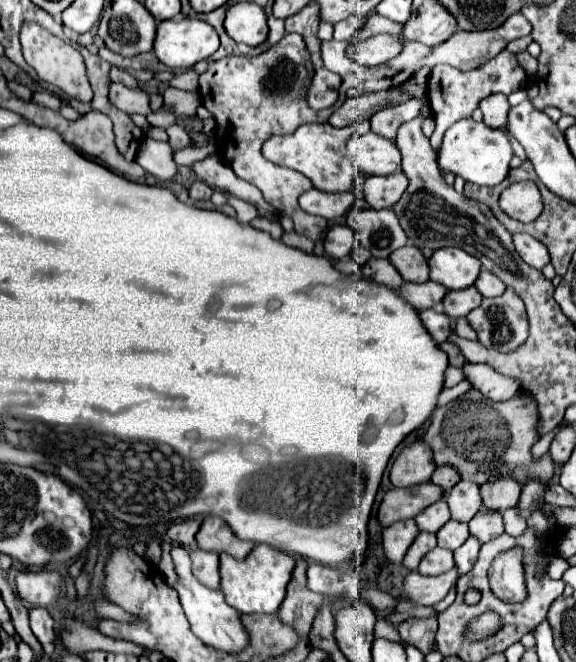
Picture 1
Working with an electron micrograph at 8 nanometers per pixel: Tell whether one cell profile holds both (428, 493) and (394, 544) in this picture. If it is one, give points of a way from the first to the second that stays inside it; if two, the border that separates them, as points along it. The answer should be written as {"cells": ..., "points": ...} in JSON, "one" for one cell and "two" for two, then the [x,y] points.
{"cells":"two","points":[[383,528],[391,526],[391,524],[394,524],[399,520],[415,519]]}

